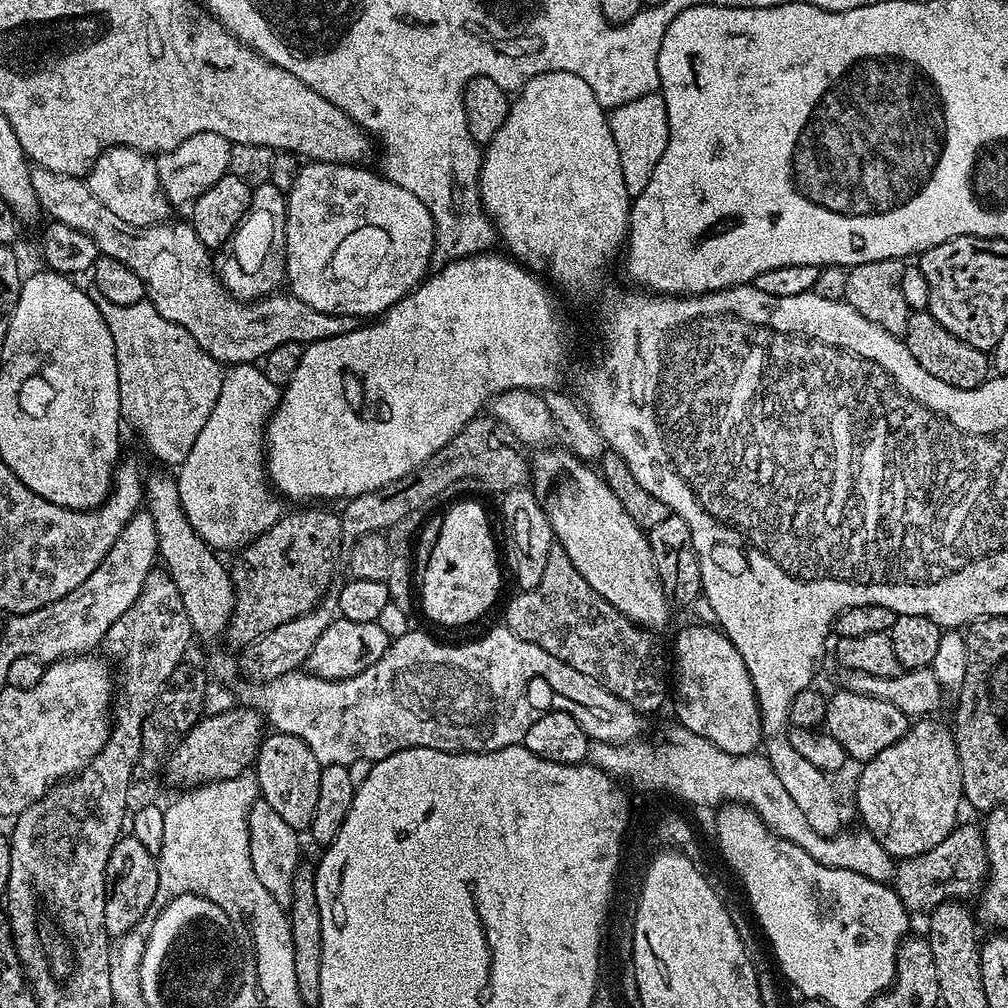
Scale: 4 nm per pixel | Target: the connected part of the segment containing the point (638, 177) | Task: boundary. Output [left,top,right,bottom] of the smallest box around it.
[608,91,668,198]

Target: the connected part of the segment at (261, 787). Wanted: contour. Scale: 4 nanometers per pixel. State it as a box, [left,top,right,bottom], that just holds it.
[254,731,321,833]

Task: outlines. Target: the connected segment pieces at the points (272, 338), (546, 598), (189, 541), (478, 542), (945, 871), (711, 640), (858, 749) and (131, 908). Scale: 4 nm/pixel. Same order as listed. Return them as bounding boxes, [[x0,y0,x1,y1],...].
[[30,166,358,365],[503,543,670,714],[144,472,236,640],[418,500,502,628],[890,823,989,914],[672,624,763,756],[823,690,910,762],[106,834,160,938]]

